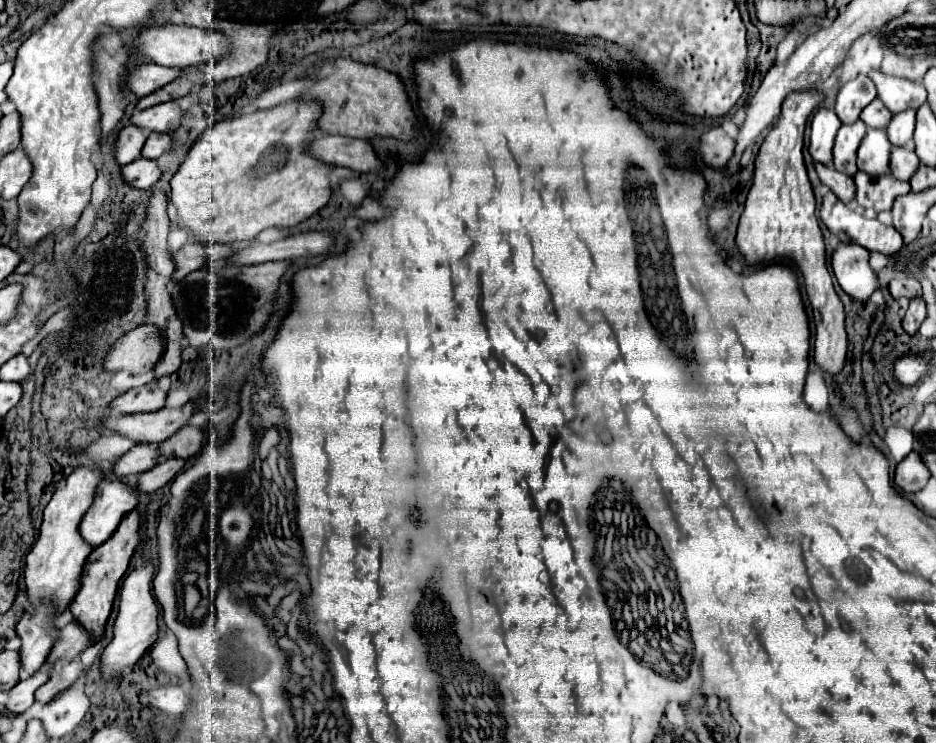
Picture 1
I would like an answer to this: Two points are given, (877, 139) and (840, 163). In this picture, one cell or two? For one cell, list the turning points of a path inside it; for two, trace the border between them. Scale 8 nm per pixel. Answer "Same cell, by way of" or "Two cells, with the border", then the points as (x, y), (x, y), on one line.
Two cells, with the border (859, 170), (857, 168), (857, 150), (860, 146), (860, 143), (862, 142), (862, 139), (864, 138), (864, 135), (866, 135), (867, 133), (867, 128)

